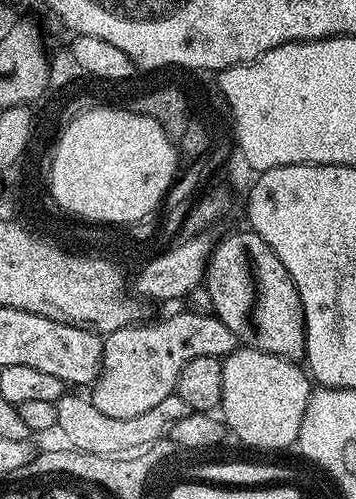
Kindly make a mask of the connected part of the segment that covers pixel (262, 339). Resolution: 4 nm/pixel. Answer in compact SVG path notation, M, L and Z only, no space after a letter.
M252 229L234 231L222 240L213 244L210 252L210 262L206 264L204 292L210 298L213 314L232 333L237 335L243 344L255 347L257 351L278 355L281 359L301 360L306 353L306 322L304 309L300 301L300 293L280 257Z

